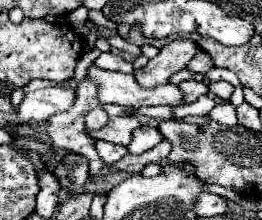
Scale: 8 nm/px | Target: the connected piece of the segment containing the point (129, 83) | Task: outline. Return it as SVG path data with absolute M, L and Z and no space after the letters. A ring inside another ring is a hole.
M90 65L86 75L98 87L100 103L118 103L126 107L142 107L142 105L176 107L182 101L180 89L172 83L156 89L144 89L138 85L132 73L126 75L118 71L104 71L96 65Z

